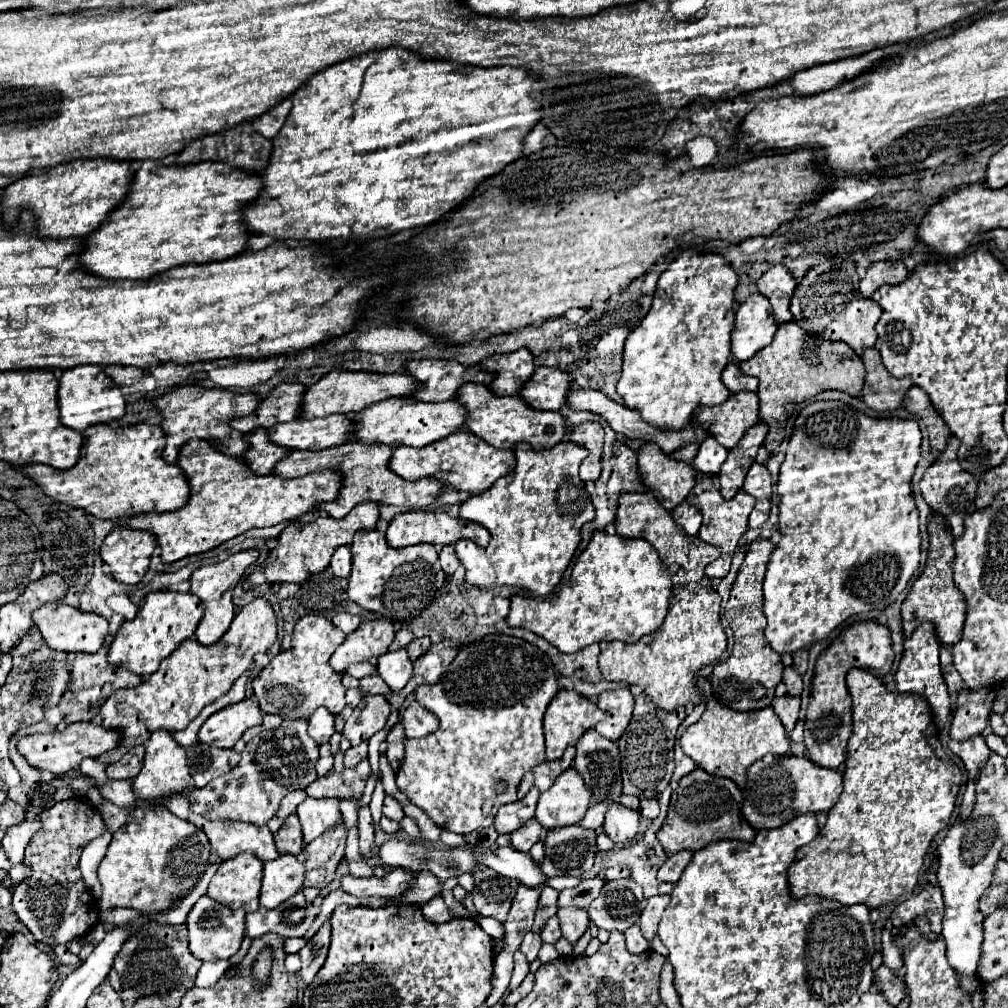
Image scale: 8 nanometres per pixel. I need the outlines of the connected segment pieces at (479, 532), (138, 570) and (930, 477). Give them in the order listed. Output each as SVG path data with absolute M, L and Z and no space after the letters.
M405 512L405 514L397 514L387 528L387 542L389 546L397 548L397 546L411 546L411 544L421 544L421 542L429 542L435 546L445 546L445 544L455 544L461 538L469 538L479 546L487 546L491 536L489 530L483 528L477 522L469 522L469 520L461 520L461 518L451 518L447 512Z
M115 526L101 544L101 558L111 566L111 576L123 584L137 584L149 568L155 536L129 526Z
M955 436L949 438L945 452L927 468L925 476L919 482L919 488L923 492L925 502L939 512L941 516L945 516L945 520L949 522L953 536L959 538L963 534L963 520L969 512L975 512L975 492L977 492L977 478L971 476L969 472L963 472L963 468L957 464L957 450L959 450L959 440Z

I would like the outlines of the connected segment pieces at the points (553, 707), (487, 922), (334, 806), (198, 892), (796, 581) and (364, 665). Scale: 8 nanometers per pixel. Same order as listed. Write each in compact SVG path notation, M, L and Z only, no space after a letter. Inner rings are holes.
M559 690L545 712L547 760L561 758L569 744L577 744L577 740L603 718L605 712L591 700L577 692Z
M483 918L481 928L493 938L493 940L503 940L503 924L495 918Z
M307 798L297 806L297 816L303 826L303 844L309 844L341 822L339 802L339 798Z
M214 862L208 865L206 871L200 878L197 886L193 891L188 894L178 906L172 908L166 912L160 912L159 914L155 914L155 919L161 924L171 924L171 925L179 925L184 924L187 918L187 914L197 902L197 900L206 895L208 885L216 873L218 869L218 863Z
M813 402L801 410L801 414L795 420L793 436L789 440L787 456L781 464L781 472L779 472L779 480L777 480L781 542L777 544L777 548L771 554L767 574L763 580L763 592L765 592L763 612L767 616L765 638L777 654L793 654L795 650L809 648L811 644L825 640L847 618L857 616L857 614L867 614L873 610L885 610L891 602L895 602L899 592L903 592L909 578L919 568L919 552L921 552L919 550L919 546L921 546L919 514L917 514L917 506L911 496L911 476L915 472L919 456L921 456L921 430L919 430L917 420L869 418L863 412L845 408L843 402Z
M359 662L359 664L355 664L355 666L349 666L347 674L355 676L355 678L363 678L363 676L377 674L377 668L375 668L373 664L369 664L369 662Z

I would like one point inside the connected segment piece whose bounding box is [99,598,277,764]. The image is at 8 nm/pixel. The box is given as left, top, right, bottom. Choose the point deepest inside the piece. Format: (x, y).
(195, 675)

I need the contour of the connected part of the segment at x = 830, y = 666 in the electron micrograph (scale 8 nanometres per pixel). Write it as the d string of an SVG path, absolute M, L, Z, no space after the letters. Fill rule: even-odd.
M855 622L853 626L845 628L831 646L817 658L815 664L815 678L813 678L813 690L811 700L807 708L807 720L805 720L805 746L809 752L809 758L823 766L823 768L839 768L845 762L845 746L851 736L851 696L845 686L845 676L851 668L863 668L877 676L885 676L893 666L893 648L891 648L891 636L889 630L883 624L877 622Z

